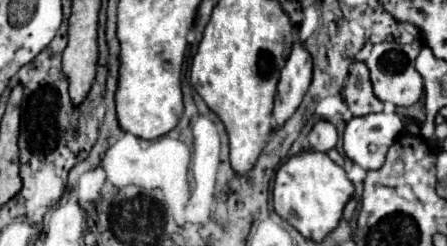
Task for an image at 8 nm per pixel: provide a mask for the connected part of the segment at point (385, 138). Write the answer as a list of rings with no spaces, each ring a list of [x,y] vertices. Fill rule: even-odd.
[[[379,112],[355,116],[347,122],[343,134],[345,154],[365,170],[377,170],[385,162],[385,154],[405,124],[397,112]]]

